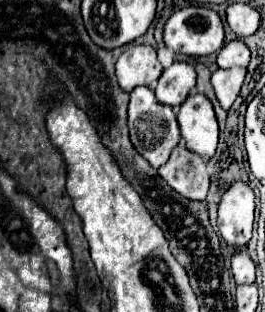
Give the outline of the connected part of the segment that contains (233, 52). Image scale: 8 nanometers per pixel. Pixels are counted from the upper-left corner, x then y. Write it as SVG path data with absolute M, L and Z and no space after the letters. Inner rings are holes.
M241 40L227 42L219 56L217 56L219 68L235 68L235 66L249 66L249 48Z

